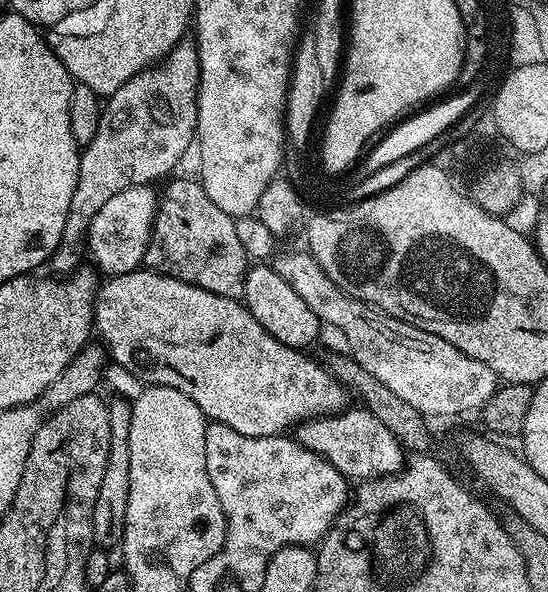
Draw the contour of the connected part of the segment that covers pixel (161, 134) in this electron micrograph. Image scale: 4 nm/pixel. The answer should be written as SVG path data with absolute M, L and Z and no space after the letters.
M183 39L183 41L178 44L177 47L174 48L173 51L166 56L165 59L158 62L157 65L146 69L143 71L143 73L138 73L136 76L134 76L132 79L128 79L128 83L124 83L124 87L120 87L115 91L115 93L110 94L109 97L105 98L103 107L102 107L102 118L100 119L100 127L96 127L96 135L92 139L92 143L88 143L80 153L80 156L78 158L78 178L76 179L76 191L72 191L72 204L68 207L68 219L64 223L64 235L62 236L62 242L58 244L56 247L56 251L52 251L52 255L50 256L49 262L48 262L48 269L51 274L54 275L69 275L74 272L75 269L79 268L80 261L78 261L78 244L81 246L83 242L85 242L86 239L86 231L89 229L90 224L92 223L92 219L96 219L96 211L100 211L100 207L104 207L104 203L108 203L108 199L112 199L112 195L120 195L120 191L128 191L128 187L136 187L137 185L148 185L151 183L158 183L158 180L161 179L162 176L165 175L165 173L170 173L173 171L174 168L178 165L178 160L181 159L182 156L185 155L186 152L191 152L192 146L195 144L196 141L196 134L198 131L198 81L200 79L200 59L198 58L198 47L197 44L193 40L190 39Z

